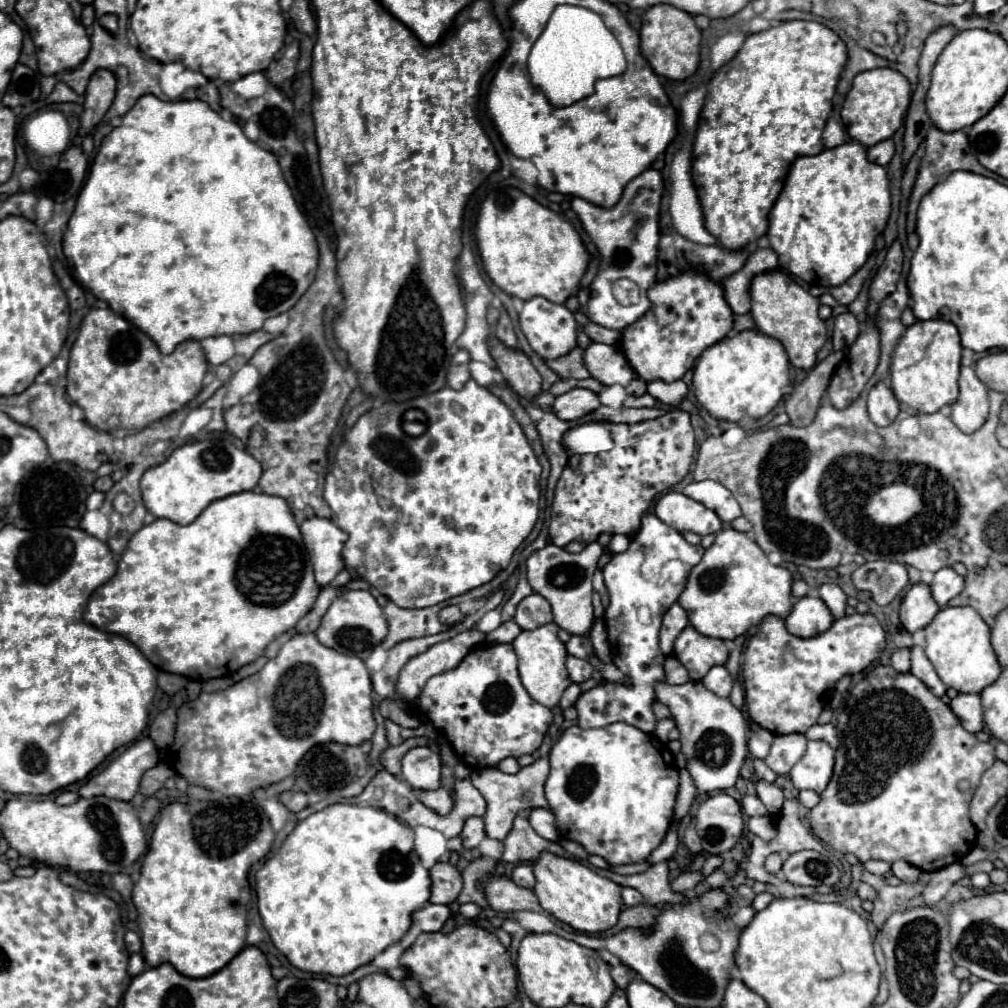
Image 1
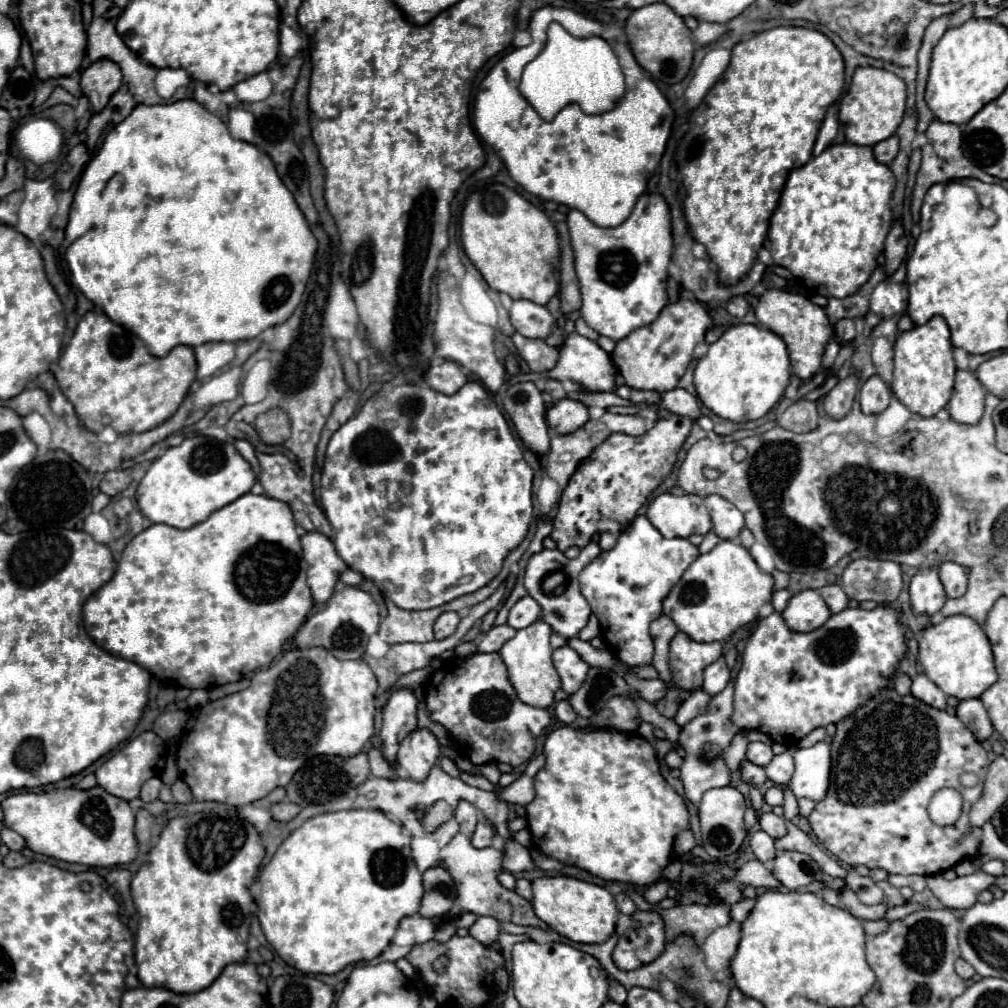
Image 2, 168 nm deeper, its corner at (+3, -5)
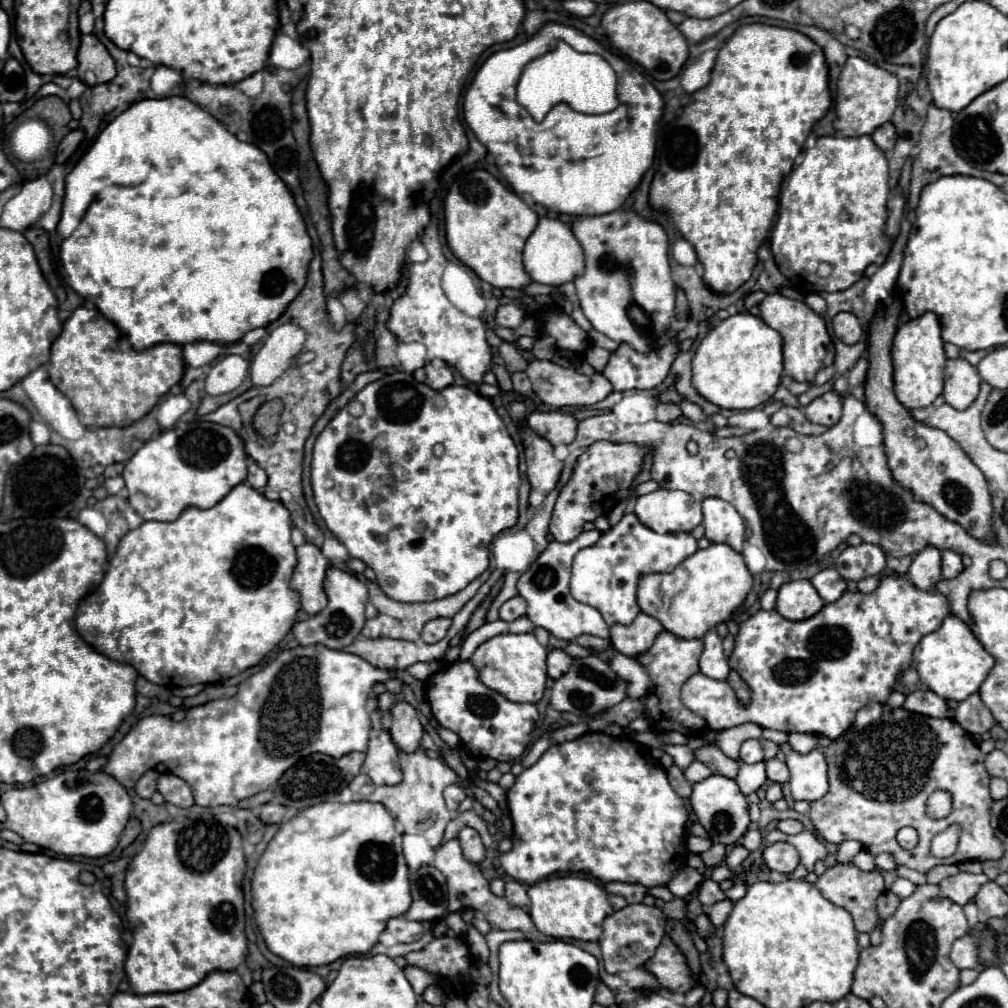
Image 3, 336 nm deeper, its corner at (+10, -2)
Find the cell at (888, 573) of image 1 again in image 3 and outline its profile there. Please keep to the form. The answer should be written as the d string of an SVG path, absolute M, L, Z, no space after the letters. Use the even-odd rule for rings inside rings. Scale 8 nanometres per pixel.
M872 543L846 547L836 559L836 569L848 581L860 581L870 575L880 575L884 567L886 567L886 555L878 545Z

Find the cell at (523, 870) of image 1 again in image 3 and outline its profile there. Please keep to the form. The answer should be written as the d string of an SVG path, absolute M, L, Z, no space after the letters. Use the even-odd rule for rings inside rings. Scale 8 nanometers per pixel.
M508 881L506 883L506 891L504 891L504 899L512 905L512 907L526 907L528 895L526 895L526 887L518 881Z

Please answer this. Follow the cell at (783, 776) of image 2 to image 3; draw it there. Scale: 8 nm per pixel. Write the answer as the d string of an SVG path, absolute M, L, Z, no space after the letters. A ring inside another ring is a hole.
M770 759L766 761L766 773L768 773L768 779L770 781L776 781L776 783L788 783L790 781L790 771L788 771L788 765L780 759Z

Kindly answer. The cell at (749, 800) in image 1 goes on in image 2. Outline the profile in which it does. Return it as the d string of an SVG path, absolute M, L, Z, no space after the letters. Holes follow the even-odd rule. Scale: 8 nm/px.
M765 812L765 814L759 814L759 826L763 832L767 832L771 838L779 838L787 832L785 828L785 822L781 816L773 814L773 812Z

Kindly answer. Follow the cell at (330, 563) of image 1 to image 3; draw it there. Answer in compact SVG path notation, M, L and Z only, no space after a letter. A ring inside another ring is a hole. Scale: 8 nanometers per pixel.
M304 543L296 547L296 553L298 553L298 565L294 569L290 587L298 591L302 609L308 615L316 615L328 603L322 583L324 583L326 569L330 567L330 561L312 543Z

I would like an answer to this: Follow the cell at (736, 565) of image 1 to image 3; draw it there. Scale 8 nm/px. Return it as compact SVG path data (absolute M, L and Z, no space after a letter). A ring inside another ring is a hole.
M712 543L708 549L698 549L694 555L690 555L686 561L682 561L670 573L640 575L636 599L638 599L640 611L658 619L666 631L670 631L682 639L702 639L710 627L726 621L744 603L750 589L752 589L752 575L748 571L742 555L736 553L728 545L714 545Z

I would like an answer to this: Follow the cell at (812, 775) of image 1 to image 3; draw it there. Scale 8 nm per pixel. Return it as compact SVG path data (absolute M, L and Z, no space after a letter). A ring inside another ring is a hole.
M782 747L786 763L790 767L790 789L794 801L816 801L828 791L828 771L824 755L814 749L806 755L798 755L790 747Z

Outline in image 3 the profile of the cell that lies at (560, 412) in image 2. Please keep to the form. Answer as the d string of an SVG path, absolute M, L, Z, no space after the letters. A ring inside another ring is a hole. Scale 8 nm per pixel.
M538 413L528 417L528 427L552 445L568 445L576 437L578 421L570 413Z

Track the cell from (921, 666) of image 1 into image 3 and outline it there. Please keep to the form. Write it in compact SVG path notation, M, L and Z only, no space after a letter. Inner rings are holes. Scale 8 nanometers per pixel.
M920 689L920 691L914 691L906 697L904 709L912 711L912 713L928 715L928 717L946 717L948 705L942 697L938 697L930 689Z

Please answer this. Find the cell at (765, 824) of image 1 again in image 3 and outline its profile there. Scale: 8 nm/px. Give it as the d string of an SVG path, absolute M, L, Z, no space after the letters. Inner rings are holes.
M746 831L744 837L740 839L740 843L748 849L748 851L756 851L762 843L762 833L760 831Z

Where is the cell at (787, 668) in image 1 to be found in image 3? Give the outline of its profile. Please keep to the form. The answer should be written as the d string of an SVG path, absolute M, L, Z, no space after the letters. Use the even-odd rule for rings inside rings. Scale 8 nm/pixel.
M888 573L880 579L872 593L846 591L838 601L826 603L816 615L804 621L788 621L776 609L756 611L750 619L740 623L734 641L734 651L728 665L740 673L746 685L752 689L750 705L742 707L734 695L734 689L726 681L704 677L702 673L692 675L682 685L682 701L688 709L746 709L746 711L694 711L702 715L710 729L722 731L742 723L756 723L764 729L776 729L784 733L800 731L810 735L826 735L838 739L856 717L856 711L868 703L886 703L896 677L904 673L912 663L912 649L916 643L936 631L944 617L950 615L948 599L936 591L920 591L906 575Z

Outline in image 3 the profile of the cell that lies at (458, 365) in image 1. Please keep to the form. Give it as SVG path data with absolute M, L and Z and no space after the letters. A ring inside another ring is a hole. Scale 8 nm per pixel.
M424 365L420 369L414 371L414 377L416 381L424 381L428 387L440 391L448 385L454 383L454 377L452 377L452 371L448 367L434 367L434 365Z

